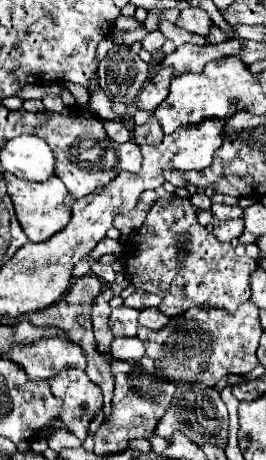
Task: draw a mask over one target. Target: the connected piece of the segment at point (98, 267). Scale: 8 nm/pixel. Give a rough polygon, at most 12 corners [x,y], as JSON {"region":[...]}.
{"region":[[100,260],[92,264],[92,274],[104,282],[114,282],[112,266]]}

